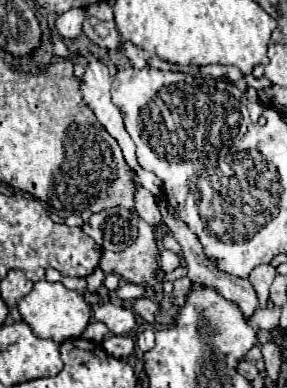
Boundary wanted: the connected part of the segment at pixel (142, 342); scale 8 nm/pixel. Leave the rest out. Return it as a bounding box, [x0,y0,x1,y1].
[136,330,155,353]

